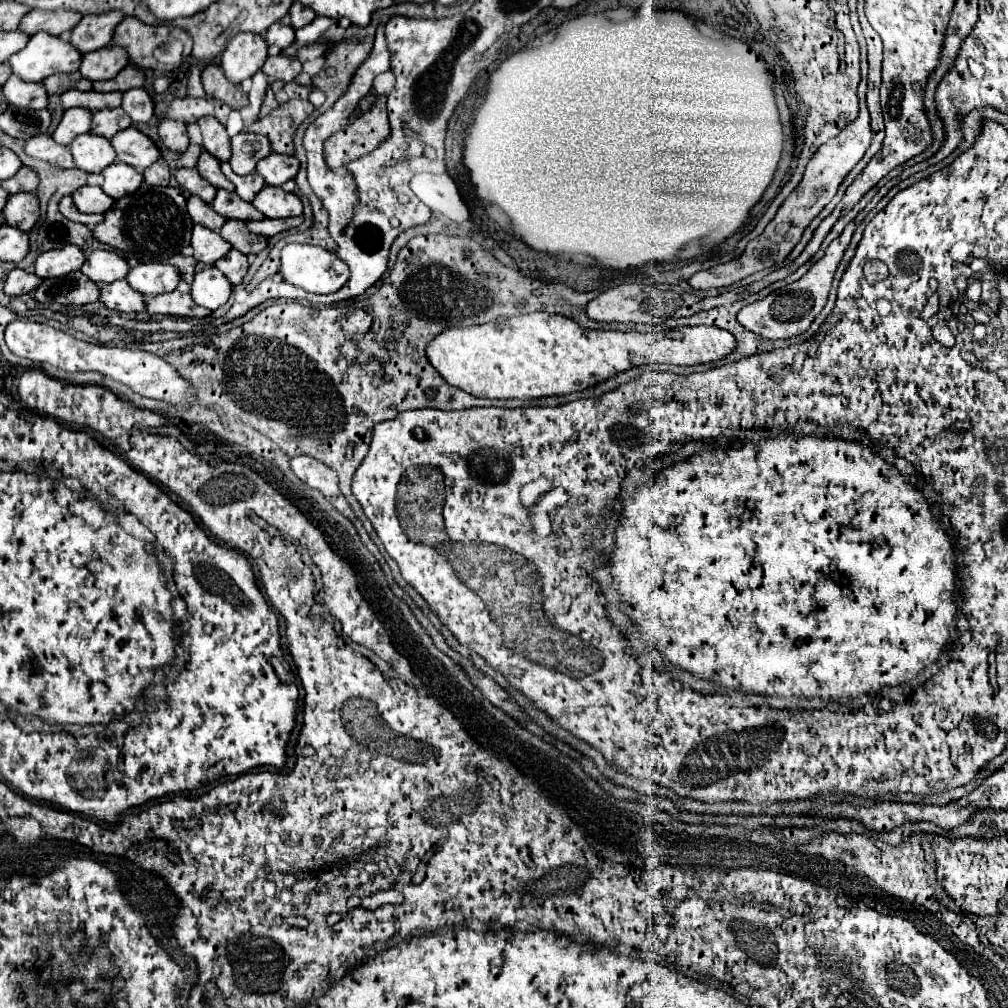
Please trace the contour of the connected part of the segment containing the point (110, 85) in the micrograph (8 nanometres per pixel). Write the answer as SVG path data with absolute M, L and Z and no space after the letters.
M126 66L116 78L112 80L102 80L102 82L94 82L94 90L96 92L126 92L130 88L138 88L144 84L144 72L136 66Z

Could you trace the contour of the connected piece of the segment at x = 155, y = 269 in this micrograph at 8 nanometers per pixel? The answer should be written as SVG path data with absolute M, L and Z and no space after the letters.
M146 262L134 266L126 276L126 280L134 290L142 292L144 296L156 296L176 290L182 278L176 266L162 264L162 262Z

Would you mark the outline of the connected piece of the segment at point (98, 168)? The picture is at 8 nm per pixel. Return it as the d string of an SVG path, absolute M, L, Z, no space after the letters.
M82 134L70 146L70 152L76 160L76 168L86 172L102 172L116 160L116 152L108 138L100 138L100 134Z

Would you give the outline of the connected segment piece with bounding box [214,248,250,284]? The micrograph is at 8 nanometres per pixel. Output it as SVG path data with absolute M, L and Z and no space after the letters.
M232 248L224 258L220 258L216 264L214 264L218 270L222 270L226 274L226 278L232 282L232 284L240 284L242 278L246 276L248 272L248 256L246 254L240 254L240 250Z

